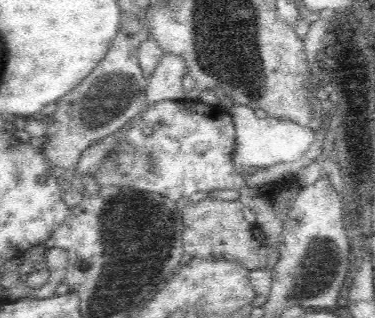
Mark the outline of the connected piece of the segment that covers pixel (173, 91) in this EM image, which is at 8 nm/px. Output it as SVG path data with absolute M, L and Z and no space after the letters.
M164 55L148 80L144 95L147 107L164 100L183 100L185 93L182 82L186 71L181 56Z

